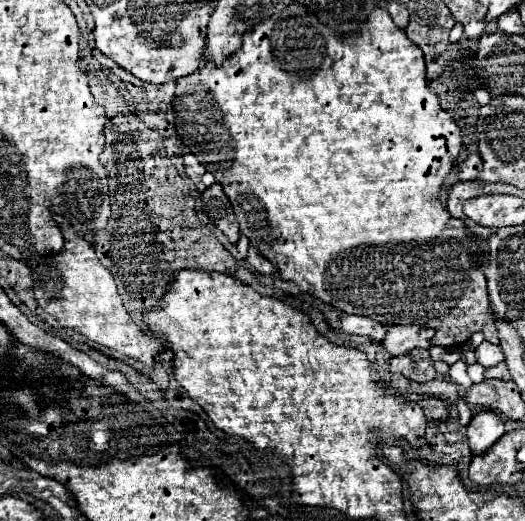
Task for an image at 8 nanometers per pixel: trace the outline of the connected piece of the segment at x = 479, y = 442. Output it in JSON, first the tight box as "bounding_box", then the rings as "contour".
{"bounding_box":[467,410,505,454],"contour":[[[493,410],[477,412],[467,426],[467,438],[469,438],[469,446],[471,446],[473,454],[483,454],[503,434],[505,434],[503,420]]]}

